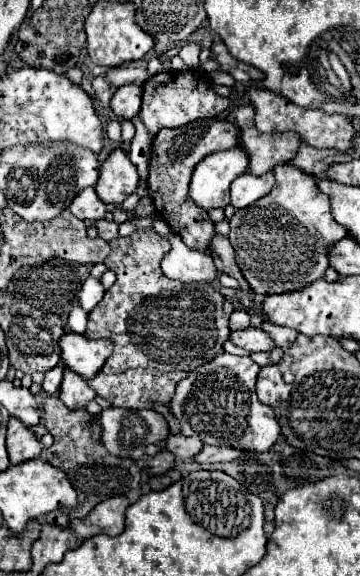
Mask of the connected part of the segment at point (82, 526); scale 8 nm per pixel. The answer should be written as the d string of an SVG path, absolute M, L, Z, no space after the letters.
M115 496L95 506L91 514L87 514L87 518L77 518L75 522L69 522L69 524L81 540L91 538L95 534L117 536L125 528L123 516L127 506L129 506L129 500L125 496Z

